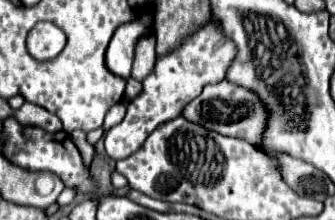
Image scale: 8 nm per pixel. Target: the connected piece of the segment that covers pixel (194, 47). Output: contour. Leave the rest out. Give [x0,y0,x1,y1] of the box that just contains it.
[104,22,236,160]

